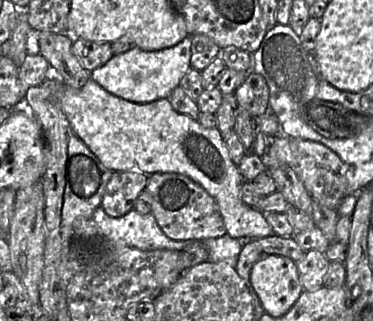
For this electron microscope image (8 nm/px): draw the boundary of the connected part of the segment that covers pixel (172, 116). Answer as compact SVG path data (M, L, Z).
M91 78L81 88L62 84L61 108L74 133L107 169L113 172L136 171L146 175L168 172L185 175L214 198L219 206L226 234L242 241L274 235L263 212L242 202L240 190L244 179L238 166L231 160L217 127L204 128L197 120L178 113L168 98L148 103L133 103L109 93Z

